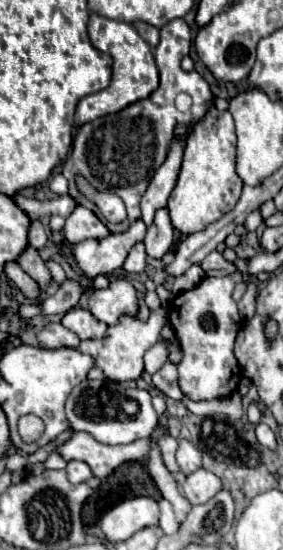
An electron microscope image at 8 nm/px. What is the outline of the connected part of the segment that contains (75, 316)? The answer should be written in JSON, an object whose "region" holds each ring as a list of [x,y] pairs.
{"region":[[[72,308],[62,316],[62,326],[78,334],[80,340],[88,338],[102,338],[106,332],[106,324],[100,324],[88,310],[84,308]]]}

